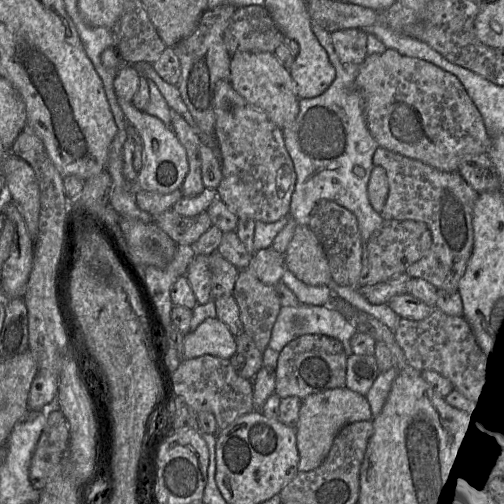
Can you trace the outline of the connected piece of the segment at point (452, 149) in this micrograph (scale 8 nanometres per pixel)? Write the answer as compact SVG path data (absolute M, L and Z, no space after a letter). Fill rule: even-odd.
M386 49L382 54L368 55L360 65L360 72L355 80L357 88L360 90L364 99L364 115L371 135L377 141L379 147L386 148L392 152L399 153L406 157L422 161L440 171L456 172L459 171L460 165L478 154L488 154L492 146L492 138L488 132L484 119L478 108L470 98L462 82L453 74L442 68L417 58L404 56L393 49Z

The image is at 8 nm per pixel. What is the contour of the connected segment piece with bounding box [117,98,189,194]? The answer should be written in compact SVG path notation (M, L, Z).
M118 98L117 101L127 123L135 128L143 142L142 168L138 172L137 178L132 181L132 184L137 187L137 191L147 190L167 194L180 189L188 173L189 164L187 152L171 126L167 126L156 116L136 109L132 102Z

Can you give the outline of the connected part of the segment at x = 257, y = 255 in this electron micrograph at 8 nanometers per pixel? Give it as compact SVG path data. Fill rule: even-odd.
M271 246L255 251L246 269L251 270L261 282L267 285L275 285L280 282L287 270L284 254L274 250Z

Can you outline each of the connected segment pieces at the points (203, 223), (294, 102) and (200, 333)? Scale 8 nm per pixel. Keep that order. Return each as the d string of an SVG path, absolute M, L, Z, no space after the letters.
M172 208L153 216L153 222L178 245L192 246L212 225L207 211L195 216L184 216Z
M238 52L231 56L230 82L251 105L265 112L280 129L292 123L299 113L300 97L288 69L271 52Z
M217 317L206 318L198 327L184 335L185 359L211 355L230 359L236 352L235 336Z

